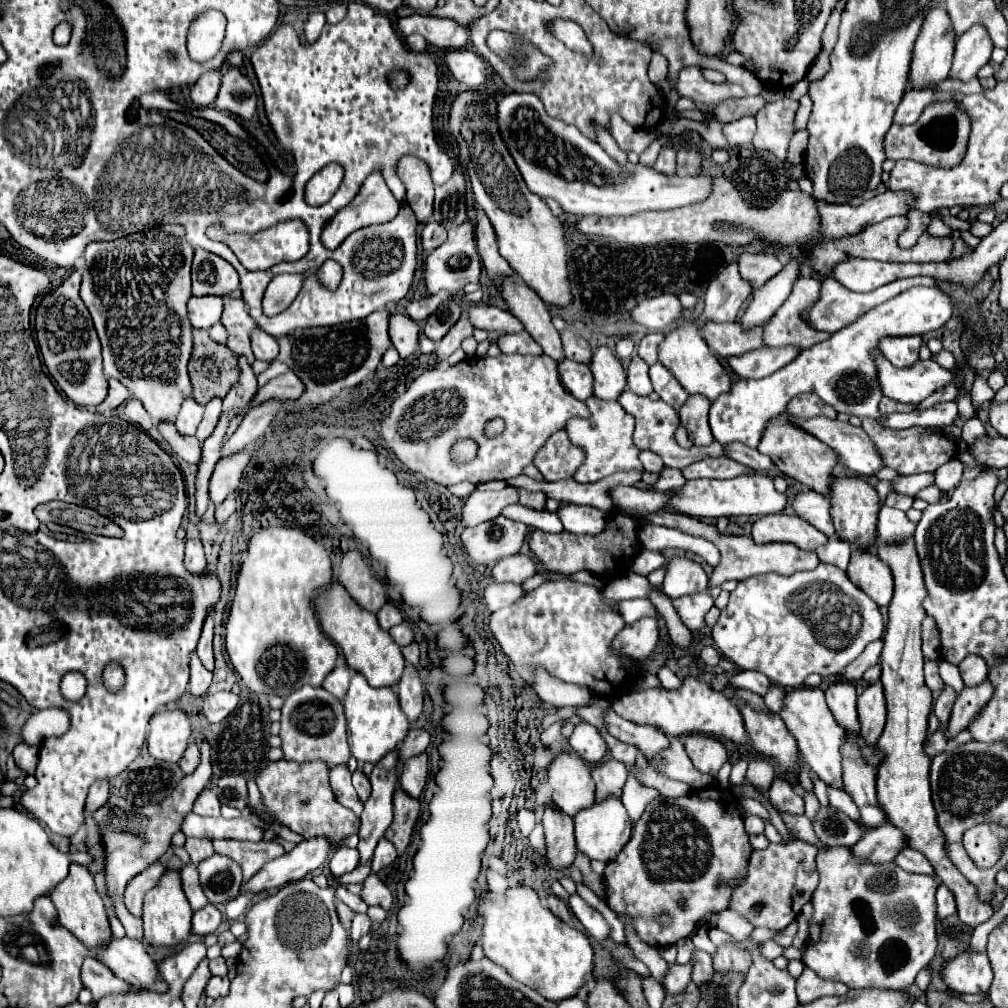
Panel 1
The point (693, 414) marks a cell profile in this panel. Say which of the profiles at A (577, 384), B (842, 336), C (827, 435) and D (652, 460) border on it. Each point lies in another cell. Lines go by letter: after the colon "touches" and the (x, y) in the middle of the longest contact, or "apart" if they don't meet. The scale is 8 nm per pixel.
A: apart
B: touches (709, 423)
C: apart
D: apart

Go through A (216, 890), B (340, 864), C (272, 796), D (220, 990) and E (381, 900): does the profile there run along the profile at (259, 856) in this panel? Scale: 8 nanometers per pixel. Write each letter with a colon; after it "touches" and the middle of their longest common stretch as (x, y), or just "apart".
A: touches (234, 861)
B: apart
C: apart
D: apart
E: apart

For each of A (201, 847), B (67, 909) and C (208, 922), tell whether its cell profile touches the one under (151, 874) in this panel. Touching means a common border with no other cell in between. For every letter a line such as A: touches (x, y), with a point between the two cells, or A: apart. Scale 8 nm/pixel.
A: apart
B: apart
C: apart

